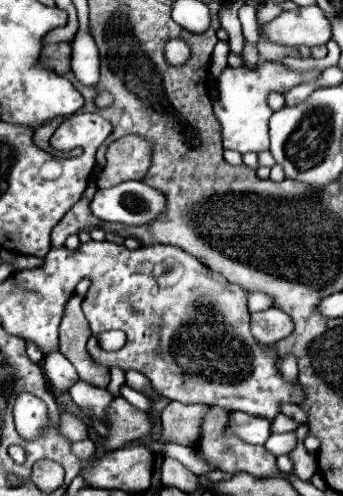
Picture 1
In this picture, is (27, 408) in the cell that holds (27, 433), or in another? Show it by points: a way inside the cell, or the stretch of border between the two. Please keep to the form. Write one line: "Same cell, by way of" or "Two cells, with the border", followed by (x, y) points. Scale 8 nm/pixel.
Same cell, by way of (26, 421)

